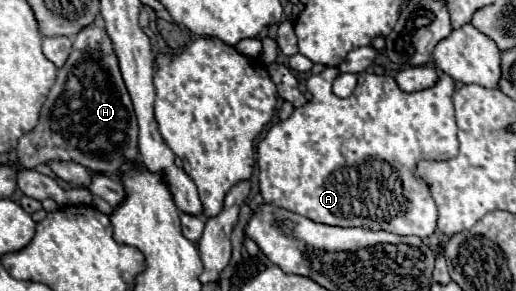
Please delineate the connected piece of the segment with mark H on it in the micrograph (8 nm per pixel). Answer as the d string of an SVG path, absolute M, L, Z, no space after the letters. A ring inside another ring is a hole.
M90 25L74 37L72 53L64 67L58 69L58 77L42 105L40 123L20 139L18 157L24 161L22 167L58 159L76 161L92 171L116 177L124 159L138 157L136 115L114 57L112 41L104 29ZM30 153L36 153L34 161L30 161Z

